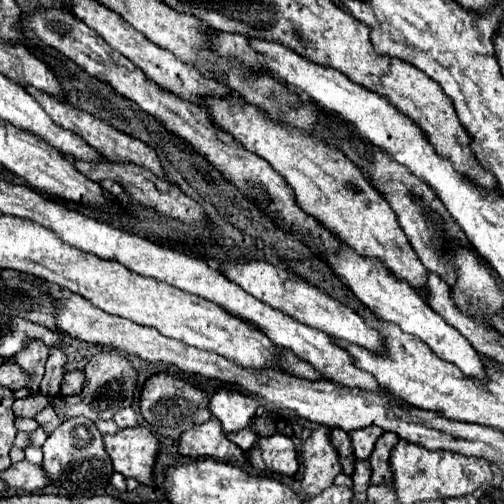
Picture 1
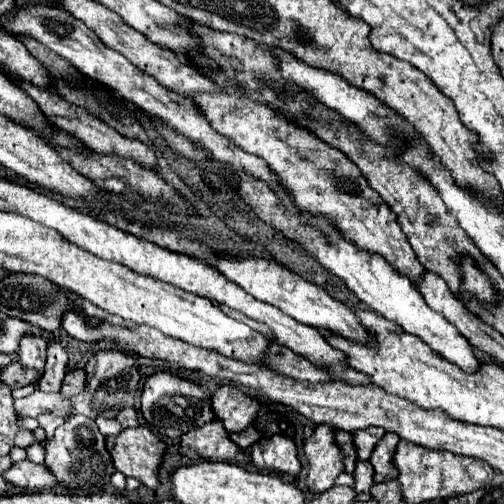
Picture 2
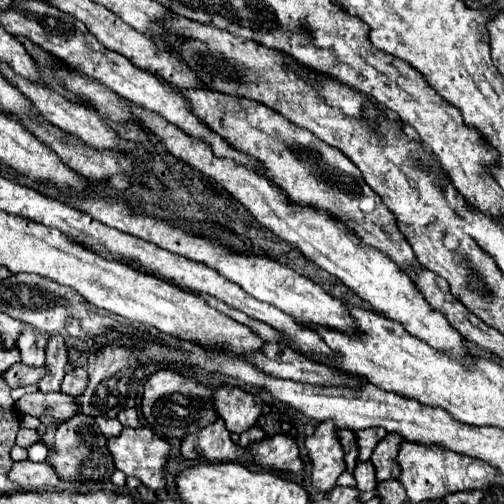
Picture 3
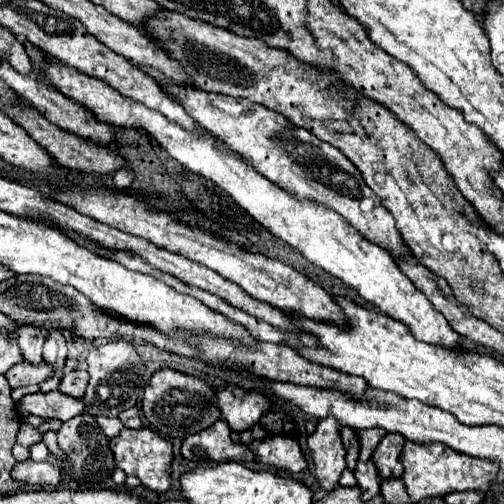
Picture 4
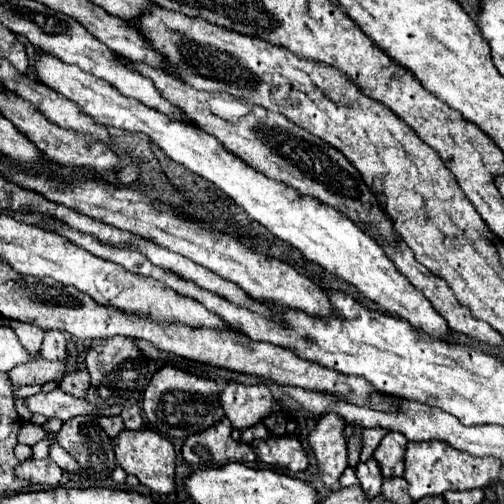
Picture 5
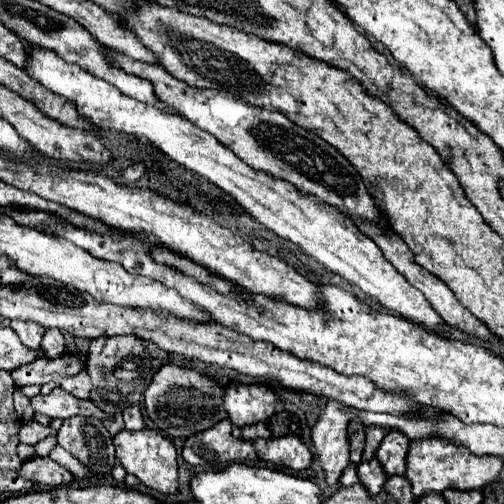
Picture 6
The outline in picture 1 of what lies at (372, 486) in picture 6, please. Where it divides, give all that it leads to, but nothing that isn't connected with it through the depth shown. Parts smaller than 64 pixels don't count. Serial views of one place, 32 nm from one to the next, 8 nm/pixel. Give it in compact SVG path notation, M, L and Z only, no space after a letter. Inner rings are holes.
M368 460L354 464L354 474L352 474L354 486L352 486L352 490L354 490L356 498L360 498L360 500L366 500L366 490L370 486L370 474L372 474L372 468L370 468Z

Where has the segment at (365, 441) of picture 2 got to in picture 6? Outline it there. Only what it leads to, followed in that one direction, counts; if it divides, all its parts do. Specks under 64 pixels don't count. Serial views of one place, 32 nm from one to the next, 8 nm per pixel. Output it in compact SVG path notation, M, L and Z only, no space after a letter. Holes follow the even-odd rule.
M368 426L368 428L366 428L366 448L364 448L362 460L372 460L372 456L376 454L376 448L378 448L380 442L384 440L386 432L388 432L388 430L382 428L382 426Z

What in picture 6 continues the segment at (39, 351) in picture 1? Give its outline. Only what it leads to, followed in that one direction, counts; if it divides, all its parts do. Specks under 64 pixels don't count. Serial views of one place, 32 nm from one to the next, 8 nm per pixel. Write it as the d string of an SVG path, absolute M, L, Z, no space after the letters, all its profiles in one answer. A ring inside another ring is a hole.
M12 320L10 326L16 330L22 344L26 344L28 348L40 348L40 340L44 334L44 328L40 328L40 324L24 322L24 320Z

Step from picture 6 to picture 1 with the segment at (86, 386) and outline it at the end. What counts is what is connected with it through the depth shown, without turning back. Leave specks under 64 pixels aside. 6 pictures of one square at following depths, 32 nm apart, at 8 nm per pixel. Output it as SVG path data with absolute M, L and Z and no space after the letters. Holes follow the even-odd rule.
M74 370L74 372L66 372L64 380L62 380L62 396L72 396L72 394L80 394L84 386L84 372Z

